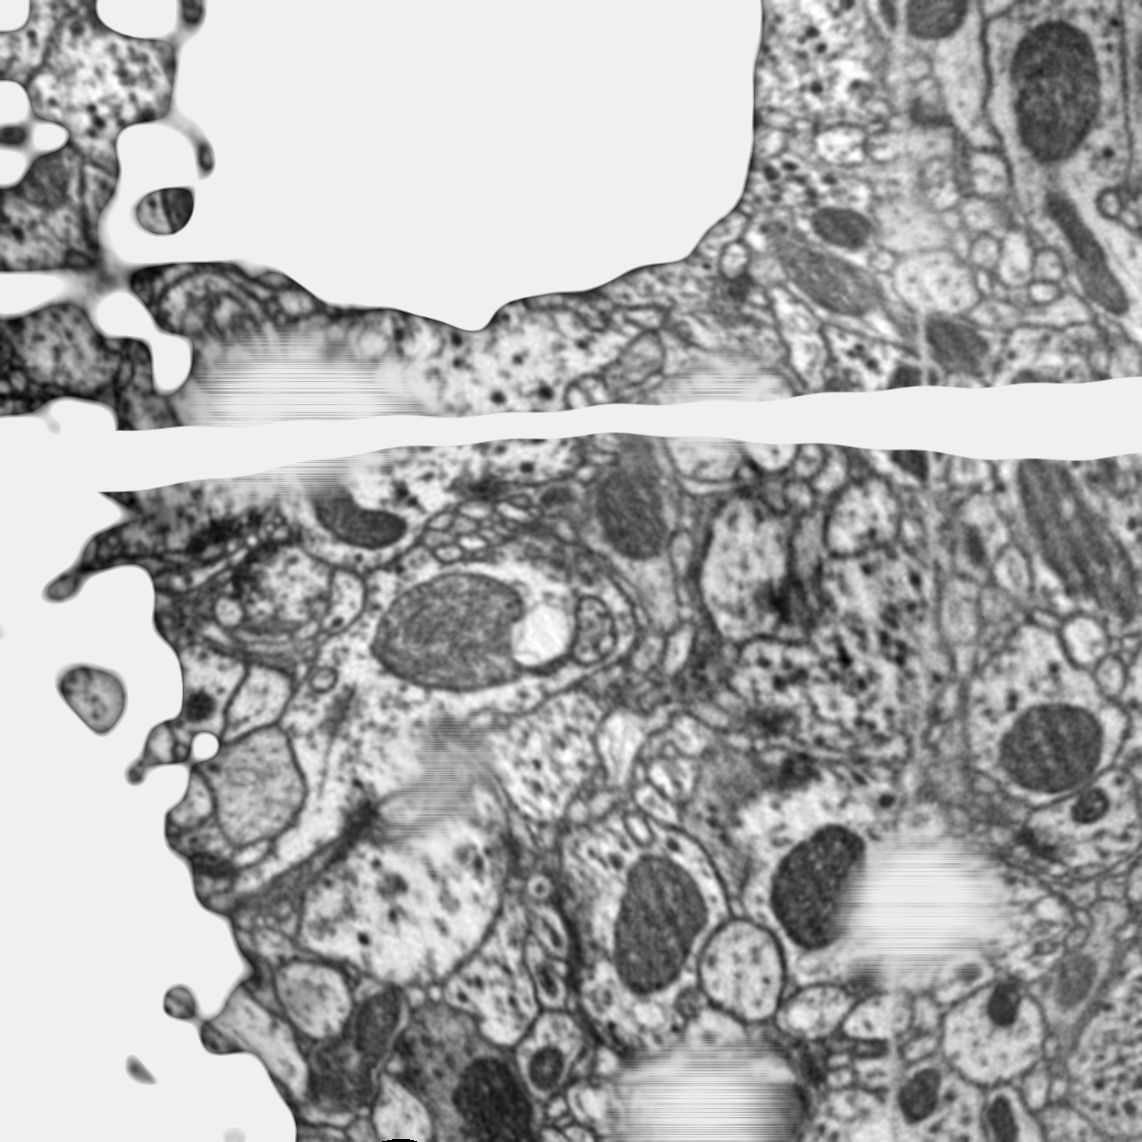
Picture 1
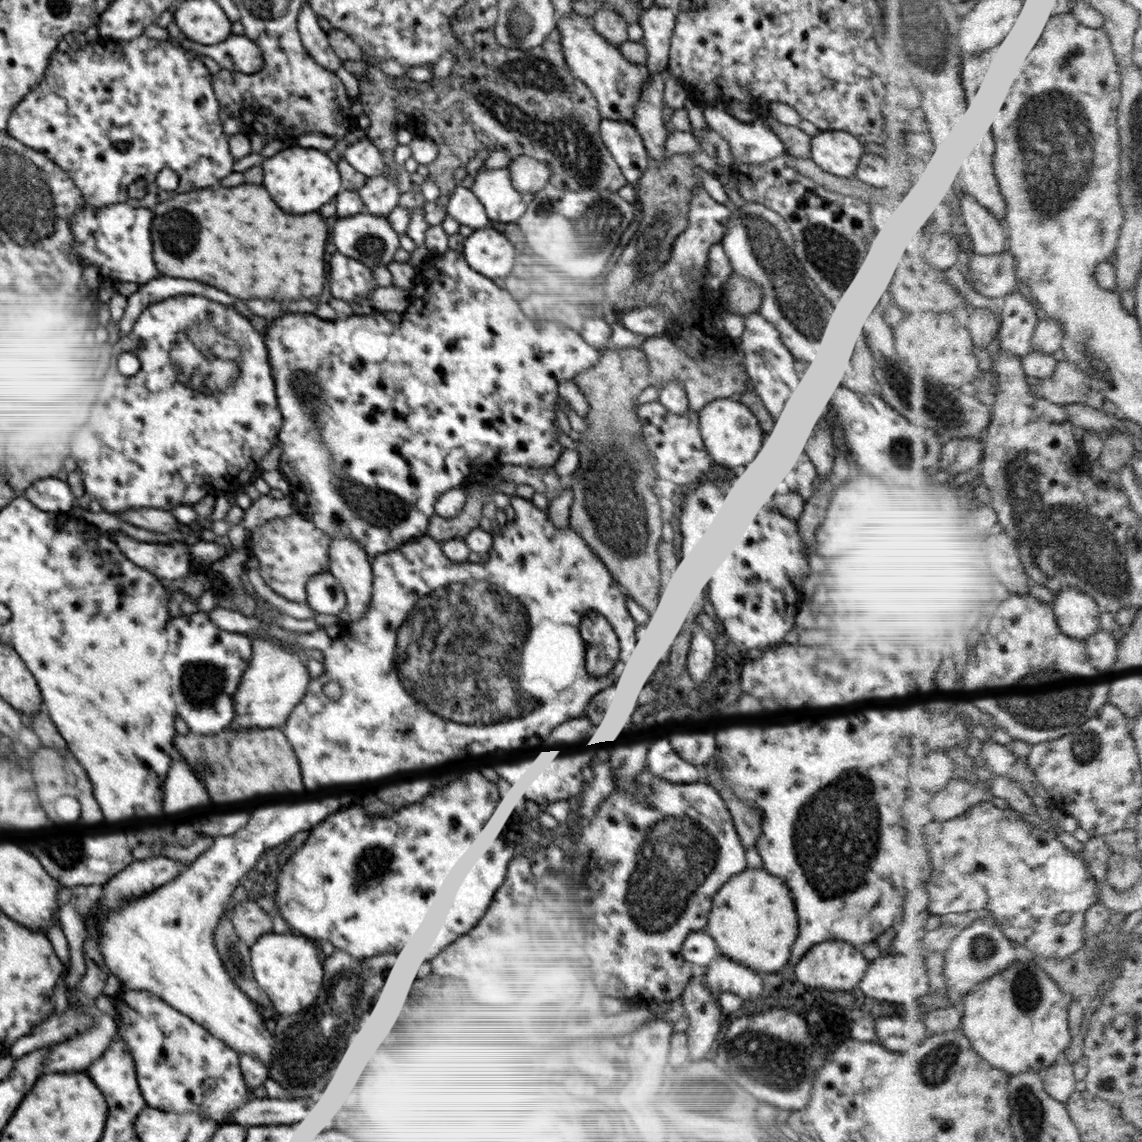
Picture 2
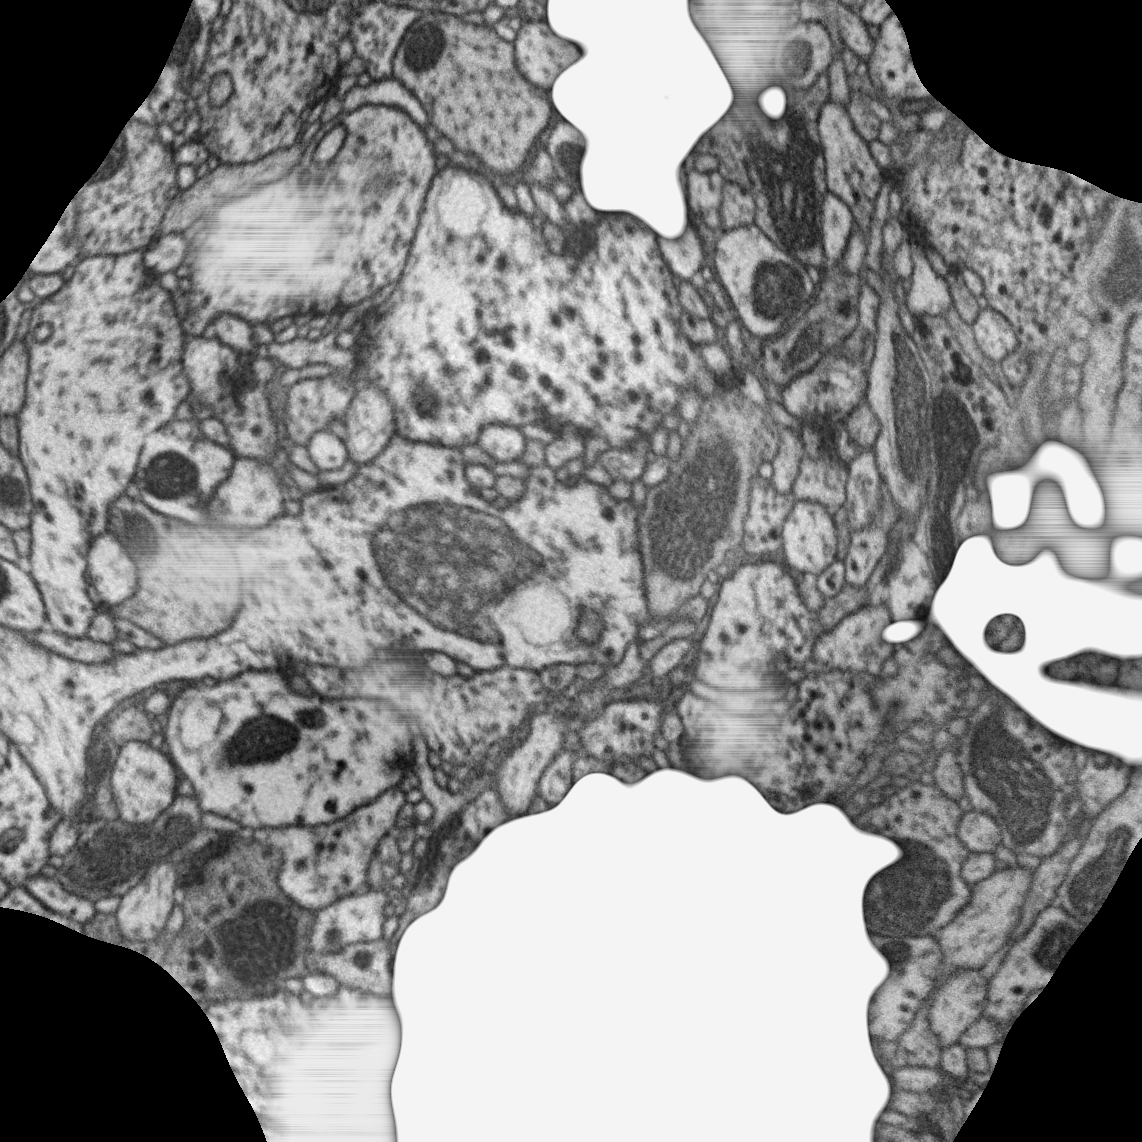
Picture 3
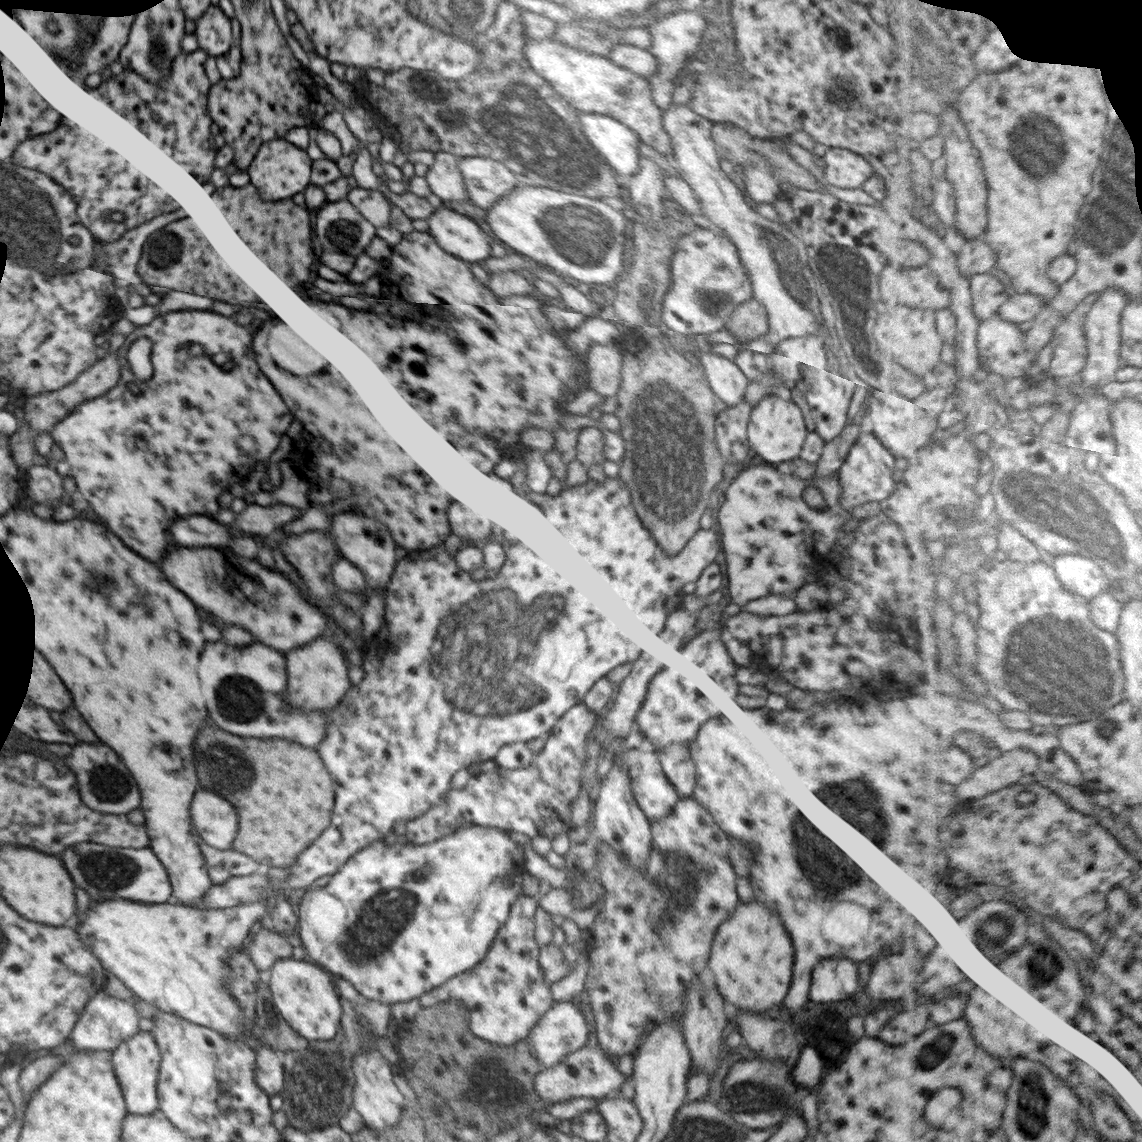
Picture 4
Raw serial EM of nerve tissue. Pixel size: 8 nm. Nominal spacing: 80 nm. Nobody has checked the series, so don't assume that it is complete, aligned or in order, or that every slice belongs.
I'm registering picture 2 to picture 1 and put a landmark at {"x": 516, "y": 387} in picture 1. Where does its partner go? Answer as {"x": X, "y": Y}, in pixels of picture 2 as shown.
{"x": 514, "y": 387}

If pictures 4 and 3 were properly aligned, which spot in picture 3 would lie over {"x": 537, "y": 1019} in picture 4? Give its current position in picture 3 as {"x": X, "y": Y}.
{"x": 347, "y": 900}

